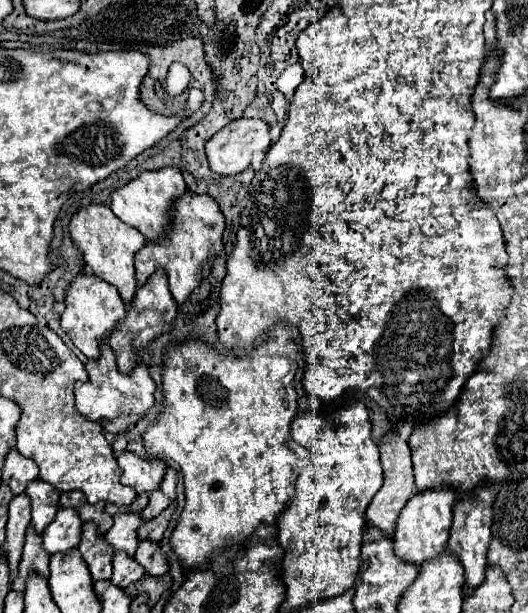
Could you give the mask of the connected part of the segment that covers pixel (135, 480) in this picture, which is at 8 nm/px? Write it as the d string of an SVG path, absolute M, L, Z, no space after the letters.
M122 452L118 456L118 464L122 468L122 484L132 486L136 494L152 494L166 472L166 464L160 458L142 460L134 452Z

